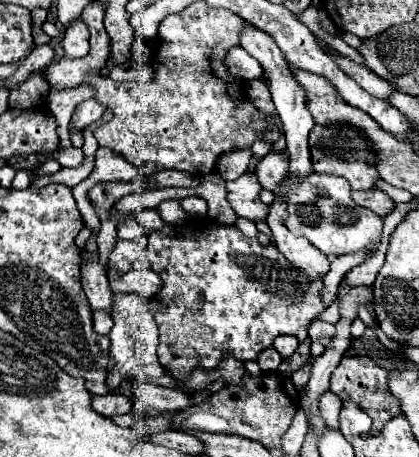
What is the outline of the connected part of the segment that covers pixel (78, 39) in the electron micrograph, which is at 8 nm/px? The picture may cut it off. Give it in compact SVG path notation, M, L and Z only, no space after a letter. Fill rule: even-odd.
M82 16L72 20L66 28L66 34L62 38L64 58L82 58L88 54L88 26L82 22Z

